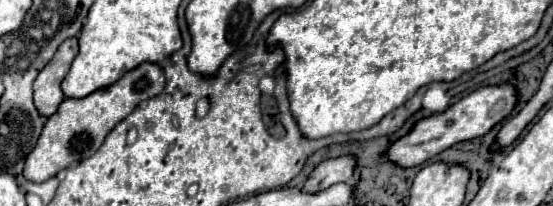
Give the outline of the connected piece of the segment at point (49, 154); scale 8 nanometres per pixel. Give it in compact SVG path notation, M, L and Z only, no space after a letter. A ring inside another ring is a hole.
M144 62L142 66L126 72L118 82L114 82L108 88L96 90L94 94L88 94L86 98L64 98L56 114L48 118L44 124L44 130L34 146L34 150L28 154L24 164L24 178L30 182L44 182L52 176L56 176L60 170L68 168L72 162L82 162L90 158L106 140L106 136L112 132L112 128L122 122L142 100L148 100L152 96L158 96L166 86L164 72L158 64Z

